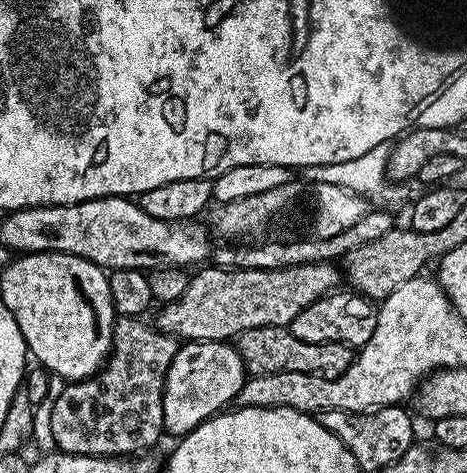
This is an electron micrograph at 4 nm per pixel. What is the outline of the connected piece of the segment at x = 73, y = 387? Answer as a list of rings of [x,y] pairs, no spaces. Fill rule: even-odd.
[[[118,317],[114,323],[114,348],[101,370],[84,381],[71,381],[52,407],[52,439],[64,453],[89,457],[129,457],[145,454],[164,437],[164,383],[179,342],[161,333],[157,324],[145,325],[137,317]]]

